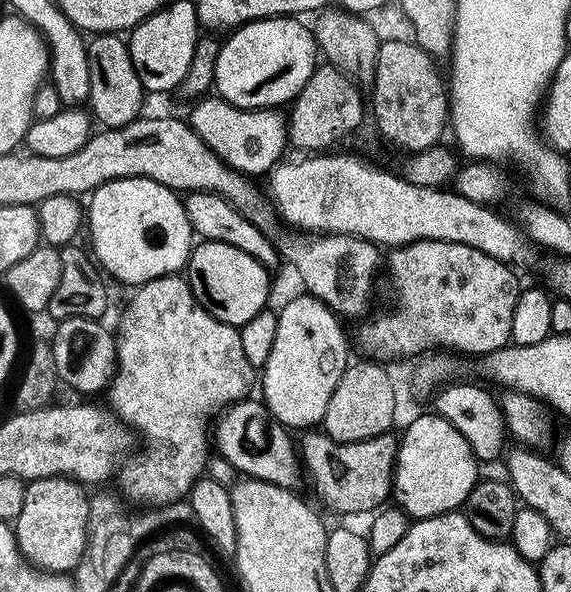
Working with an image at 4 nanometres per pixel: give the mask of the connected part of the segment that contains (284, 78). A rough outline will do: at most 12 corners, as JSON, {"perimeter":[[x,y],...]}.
{"perimeter":[[298,17],[246,22],[215,58],[218,97],[279,108],[317,65]]}

